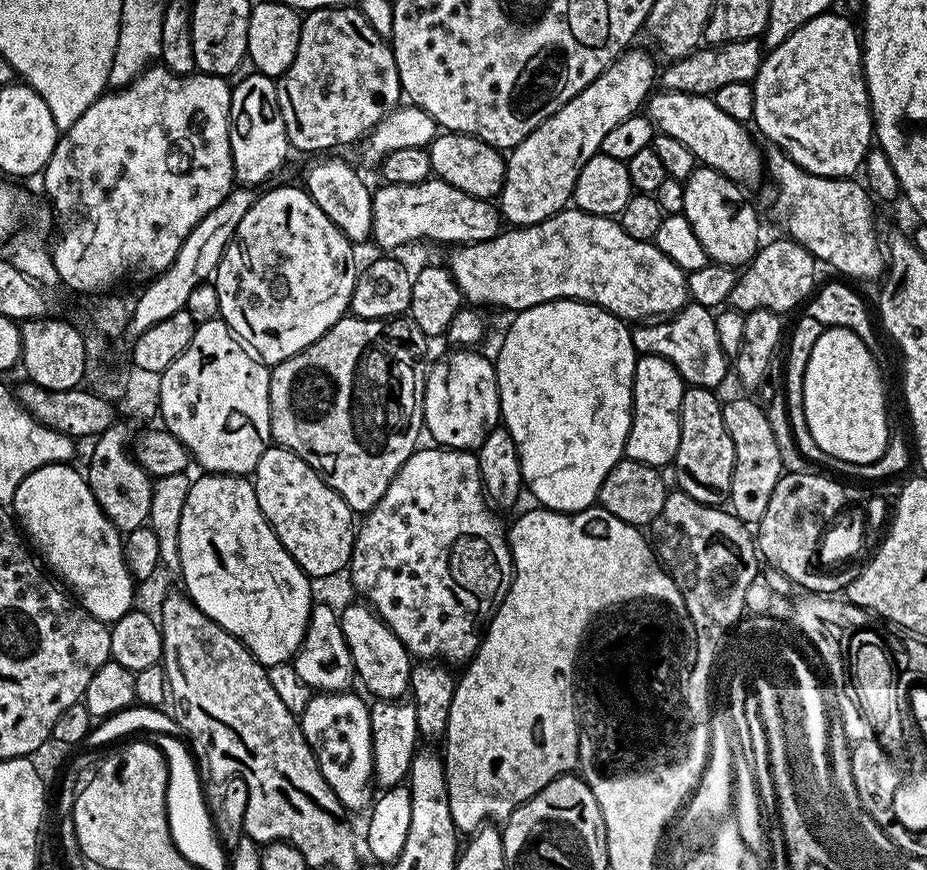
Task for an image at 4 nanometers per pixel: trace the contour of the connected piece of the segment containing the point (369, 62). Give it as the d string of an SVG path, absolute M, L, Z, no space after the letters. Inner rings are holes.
M345 6L342 8L314 8L311 9L303 17L300 25L300 41L298 42L298 54L294 54L294 62L290 62L290 66L284 71L283 76L276 80L276 89L278 90L278 106L282 110L282 122L286 122L286 134L288 135L288 143L293 149L296 148L300 152L320 152L316 154L324 154L327 148L336 148L339 144L352 144L371 132L379 120L387 112L391 112L397 107L402 100L402 89L400 87L400 79L398 78L398 66L394 62L394 54L392 53L389 41L385 37L379 36L367 21L367 18L355 7Z

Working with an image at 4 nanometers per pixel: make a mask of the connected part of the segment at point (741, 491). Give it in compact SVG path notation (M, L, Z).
M743 394L736 401L723 404L725 428L734 442L733 482L728 499L732 515L743 524L756 526L762 514L766 514L770 494L774 494L774 486L778 486L785 470L782 454L778 454L778 442L774 442L774 430L770 430L767 411L748 398Z

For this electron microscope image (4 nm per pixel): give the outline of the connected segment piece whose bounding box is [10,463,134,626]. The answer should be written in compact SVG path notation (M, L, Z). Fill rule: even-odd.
M71 463L47 464L34 470L22 478L10 508L31 547L42 560L44 555L50 572L52 567L51 575L57 581L65 580L80 607L110 626L133 611L134 581L124 561L122 533L98 506L87 479L72 467Z

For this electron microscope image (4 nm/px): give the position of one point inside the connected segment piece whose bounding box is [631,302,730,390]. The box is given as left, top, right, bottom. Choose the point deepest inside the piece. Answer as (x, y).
(688, 339)

